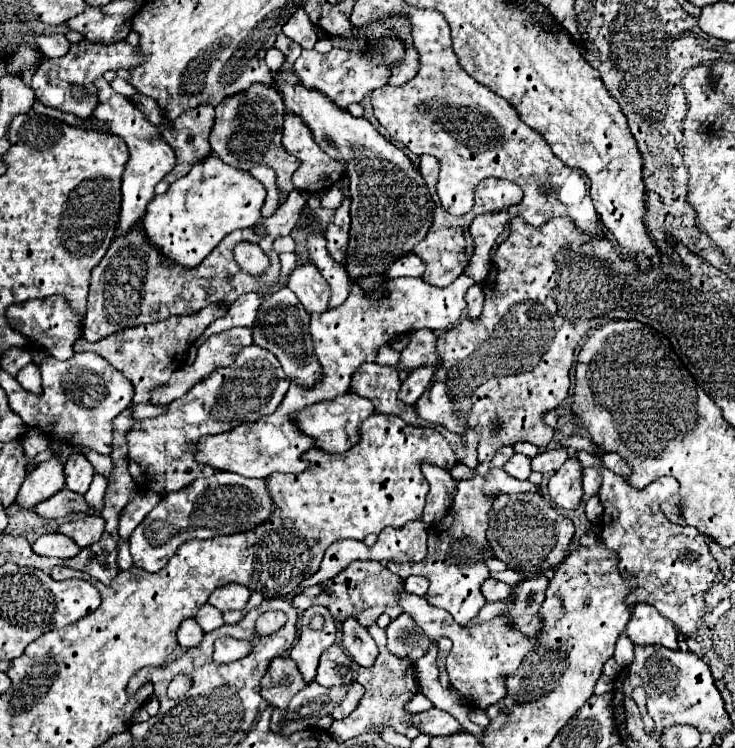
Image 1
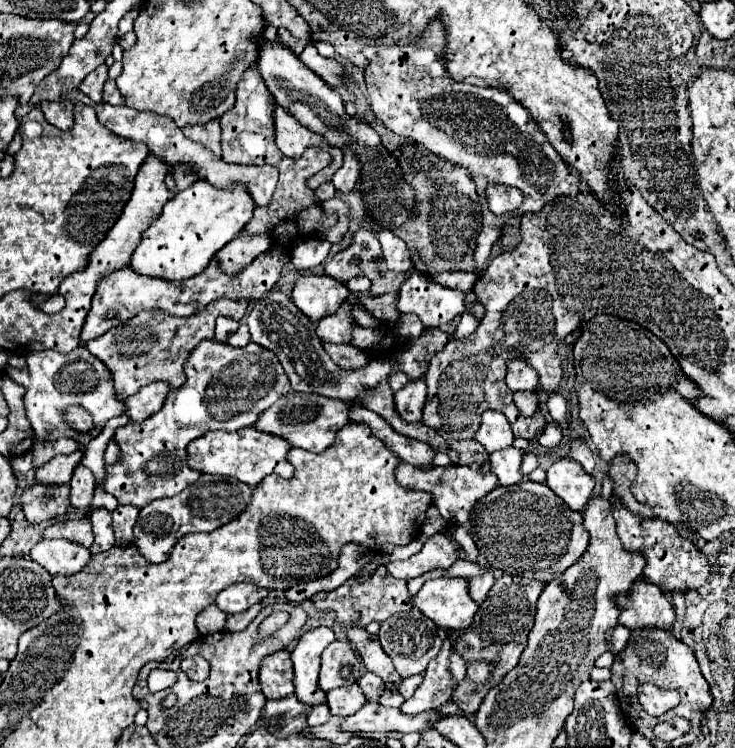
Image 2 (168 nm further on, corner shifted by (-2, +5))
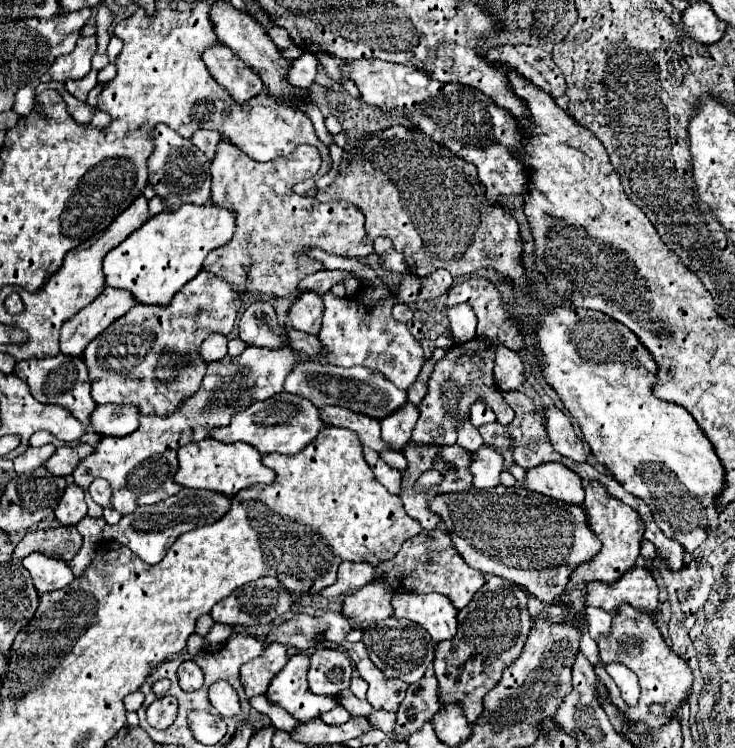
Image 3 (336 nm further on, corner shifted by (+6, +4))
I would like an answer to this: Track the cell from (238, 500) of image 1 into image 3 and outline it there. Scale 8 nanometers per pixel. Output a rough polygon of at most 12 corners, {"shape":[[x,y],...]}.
{"shape":[[181,488],[141,506],[103,538],[147,564],[181,534],[217,522],[231,498]]}

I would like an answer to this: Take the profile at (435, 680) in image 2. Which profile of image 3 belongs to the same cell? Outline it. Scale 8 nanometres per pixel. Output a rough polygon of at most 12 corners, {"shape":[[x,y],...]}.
{"shape":[[373,710],[367,716],[371,728],[391,732],[397,716]]}

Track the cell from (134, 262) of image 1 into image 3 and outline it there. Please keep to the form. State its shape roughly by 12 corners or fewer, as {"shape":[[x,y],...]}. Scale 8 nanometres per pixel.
{"shape":[[117,288],[69,318],[61,352],[79,358],[87,344],[133,308],[133,296]]}

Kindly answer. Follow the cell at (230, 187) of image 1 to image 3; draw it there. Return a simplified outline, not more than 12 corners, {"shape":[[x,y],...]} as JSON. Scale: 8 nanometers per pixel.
{"shape":[[161,212],[105,256],[105,286],[167,306],[229,244],[233,212]]}

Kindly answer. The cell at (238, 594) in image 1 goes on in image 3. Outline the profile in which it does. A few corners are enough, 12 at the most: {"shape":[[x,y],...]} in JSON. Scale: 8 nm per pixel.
{"shape":[[265,576],[217,602],[219,624],[255,628],[277,622],[295,600]]}

